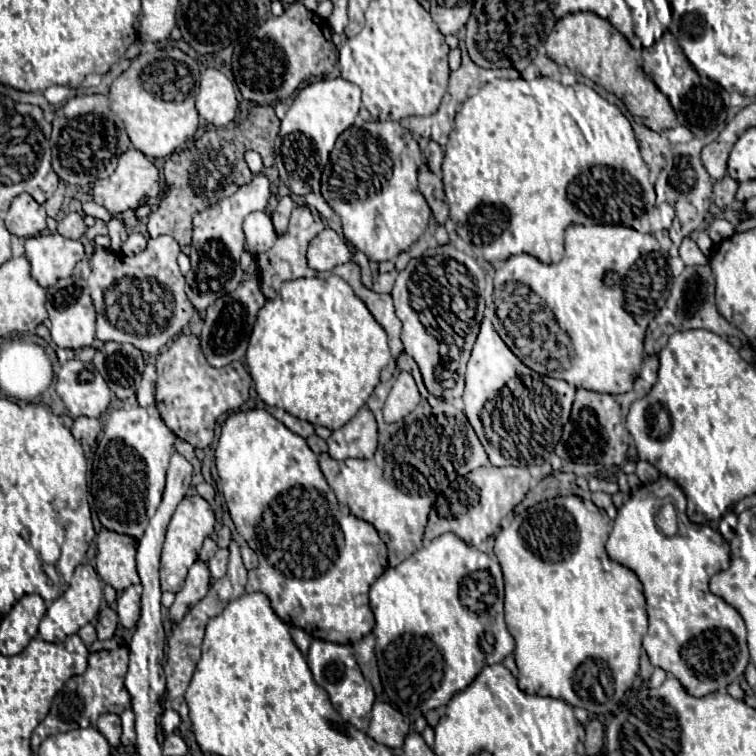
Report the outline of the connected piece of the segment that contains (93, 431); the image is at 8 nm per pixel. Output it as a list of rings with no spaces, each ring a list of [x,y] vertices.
[[[77,417],[75,425],[71,427],[71,433],[77,441],[83,443],[83,447],[87,451],[95,449],[97,443],[97,433],[99,433],[99,423],[95,419],[87,419],[87,417]]]

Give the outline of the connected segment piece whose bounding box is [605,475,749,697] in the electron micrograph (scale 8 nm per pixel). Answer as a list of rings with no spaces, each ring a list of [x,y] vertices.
[[[661,475],[652,484],[643,484],[639,491],[631,494],[631,499],[619,509],[615,527],[607,539],[607,555],[611,561],[621,563],[629,567],[637,579],[643,583],[645,599],[647,599],[647,615],[649,615],[649,631],[643,637],[643,649],[647,651],[651,663],[655,667],[661,667],[663,671],[673,673],[685,691],[693,697],[705,697],[715,691],[725,691],[729,683],[739,681],[745,673],[745,667],[749,663],[749,651],[747,651],[747,633],[745,623],[741,615],[727,605],[721,597],[713,595],[709,591],[709,579],[719,573],[721,569],[727,569],[731,565],[731,553],[729,543],[709,525],[695,525],[689,521],[689,533],[687,535],[673,535],[667,537],[655,523],[655,511],[661,509],[665,503],[677,505],[679,511],[683,509],[683,491],[674,481]]]

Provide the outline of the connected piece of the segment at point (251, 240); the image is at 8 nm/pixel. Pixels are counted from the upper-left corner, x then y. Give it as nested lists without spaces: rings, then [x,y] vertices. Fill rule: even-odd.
[[[255,211],[247,215],[243,223],[243,233],[245,233],[247,249],[255,255],[271,249],[275,243],[275,227],[271,223],[269,213],[265,211]]]

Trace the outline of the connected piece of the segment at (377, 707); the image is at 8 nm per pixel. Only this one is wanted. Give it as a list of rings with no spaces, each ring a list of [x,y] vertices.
[[[377,701],[373,705],[373,717],[367,735],[373,737],[377,743],[385,743],[389,747],[401,747],[409,731],[411,727],[405,723],[405,717],[389,703]]]

